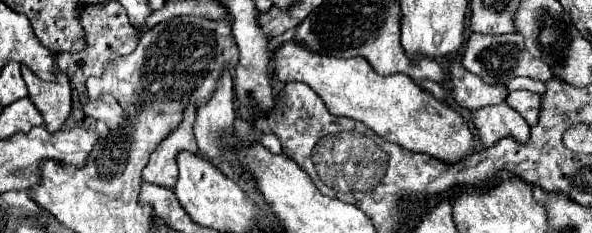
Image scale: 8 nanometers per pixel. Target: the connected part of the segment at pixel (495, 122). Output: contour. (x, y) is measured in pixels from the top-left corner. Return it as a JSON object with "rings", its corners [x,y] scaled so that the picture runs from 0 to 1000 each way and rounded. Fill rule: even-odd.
{"rings":[[[856,442],[806,468],[799,485],[799,528],[819,631],[836,622],[850,588],[867,588],[880,622],[894,605],[894,536]]]}

